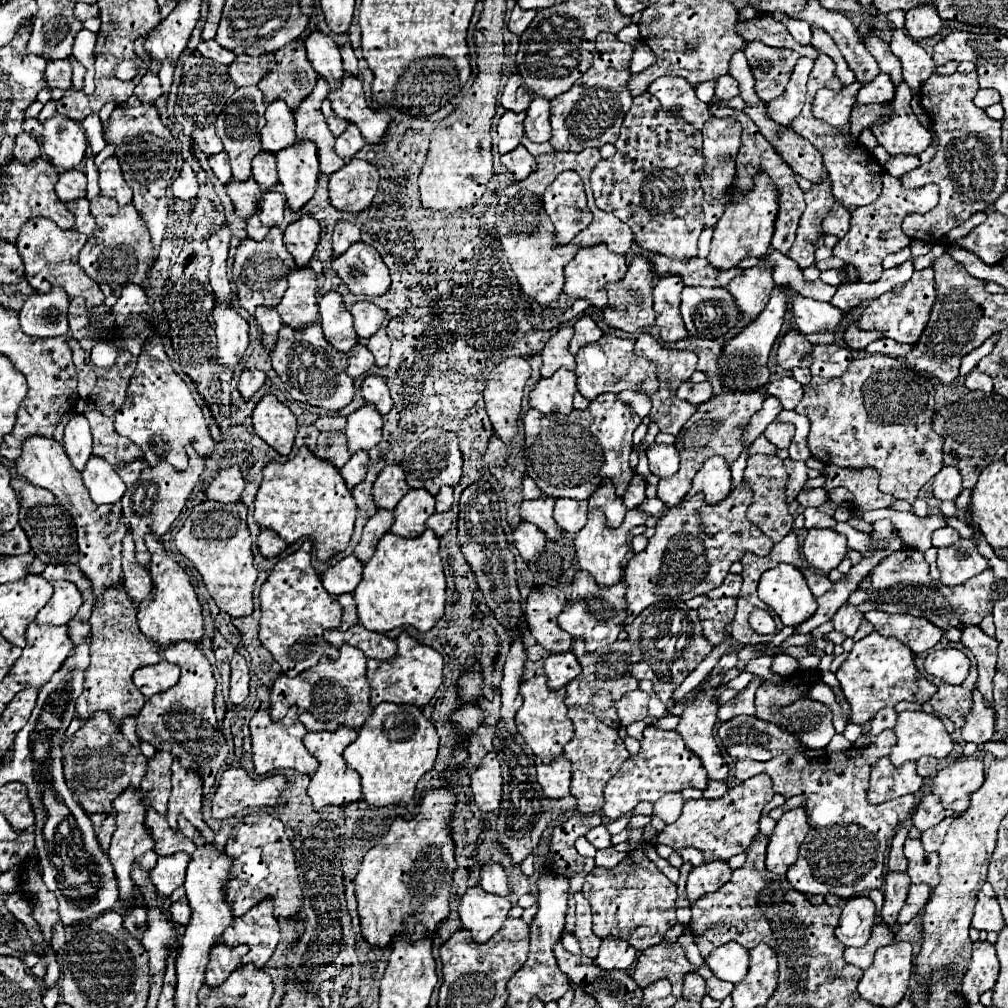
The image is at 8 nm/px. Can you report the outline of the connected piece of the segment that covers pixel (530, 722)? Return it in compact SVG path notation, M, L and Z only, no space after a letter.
M535 676L531 680L525 680L519 688L519 694L523 696L523 706L519 708L515 722L517 730L525 738L525 744L533 750L537 758L543 762L553 762L553 758L563 754L565 744L573 740L573 723L567 718L567 706L565 706L565 688L553 692L547 688L547 676Z

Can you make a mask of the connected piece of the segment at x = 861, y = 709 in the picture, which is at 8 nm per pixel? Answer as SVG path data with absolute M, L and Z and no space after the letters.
M871 632L863 640L855 642L847 660L837 670L837 680L845 692L845 698L851 704L849 722L865 724L871 720L881 708L895 706L901 700L909 702L927 702L935 694L935 684L919 674L913 664L913 652L901 644L897 638L885 638L877 632Z

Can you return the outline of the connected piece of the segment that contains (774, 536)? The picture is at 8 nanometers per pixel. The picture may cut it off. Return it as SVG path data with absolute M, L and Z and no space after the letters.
M751 454L749 456L743 480L753 492L753 502L747 510L747 516L749 516L749 522L753 522L773 542L783 540L793 530L793 522L795 522L795 518L789 514L789 504L787 504L787 494L785 494L787 478L789 474L783 468L783 462L779 456L775 454Z

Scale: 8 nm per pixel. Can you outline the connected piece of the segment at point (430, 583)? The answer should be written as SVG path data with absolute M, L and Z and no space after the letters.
M429 528L417 538L401 538L393 532L385 534L373 558L365 564L363 580L353 596L359 622L367 630L389 632L403 624L415 626L419 632L431 630L445 608L445 574L439 556L439 538Z

